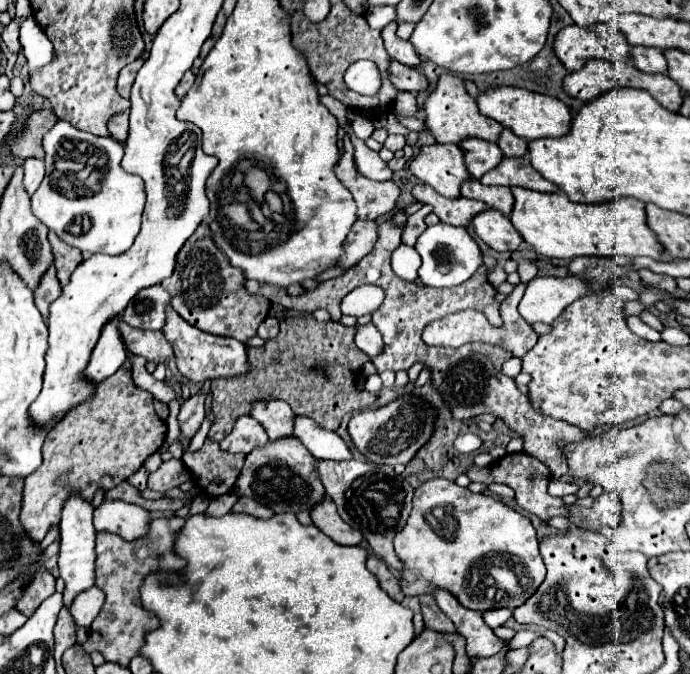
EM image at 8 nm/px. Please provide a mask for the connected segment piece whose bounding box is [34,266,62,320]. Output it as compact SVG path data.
M50 266L50 268L44 272L44 276L40 278L40 282L38 282L36 290L34 290L36 306L38 306L38 310L42 312L44 320L48 318L48 306L60 296L60 292L62 292L62 286L60 286L60 282L58 282L58 278L56 278L56 268Z

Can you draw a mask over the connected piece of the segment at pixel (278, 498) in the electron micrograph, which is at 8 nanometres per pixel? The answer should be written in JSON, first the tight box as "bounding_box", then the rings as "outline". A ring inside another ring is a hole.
{"bounding_box":[234,438,324,512],"outline":[[[276,438],[276,442],[268,440],[262,448],[252,450],[246,456],[246,464],[234,486],[236,496],[248,496],[268,508],[272,512],[298,512],[318,504],[324,498],[324,486],[314,470],[312,454],[302,446],[298,438]]]}

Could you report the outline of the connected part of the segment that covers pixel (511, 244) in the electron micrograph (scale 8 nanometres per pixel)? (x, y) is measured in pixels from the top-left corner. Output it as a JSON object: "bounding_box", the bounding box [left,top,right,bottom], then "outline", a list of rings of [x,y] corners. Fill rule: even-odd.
{"bounding_box":[472,210,520,252],"outline":[[[484,210],[474,216],[472,226],[476,234],[494,250],[504,252],[504,250],[518,250],[520,248],[520,234],[514,230],[512,222],[508,216],[500,214],[498,210]]]}

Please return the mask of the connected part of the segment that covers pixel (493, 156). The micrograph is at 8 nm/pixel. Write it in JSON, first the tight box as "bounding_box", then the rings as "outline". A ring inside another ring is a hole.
{"bounding_box":[460,138,504,178],"outline":[[[468,138],[466,142],[460,142],[460,148],[466,158],[466,168],[474,178],[480,178],[488,168],[492,170],[504,156],[496,142],[484,142],[482,138]]]}

